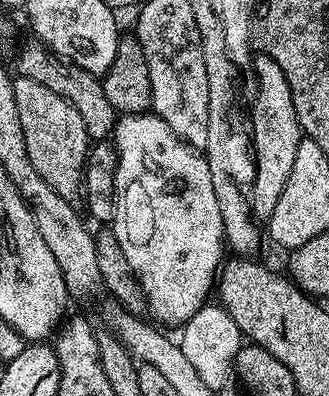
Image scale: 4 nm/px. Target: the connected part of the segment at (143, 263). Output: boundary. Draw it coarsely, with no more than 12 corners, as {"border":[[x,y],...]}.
{"border":[[120,116],[111,230],[158,324],[206,306],[227,251],[209,163]]}

